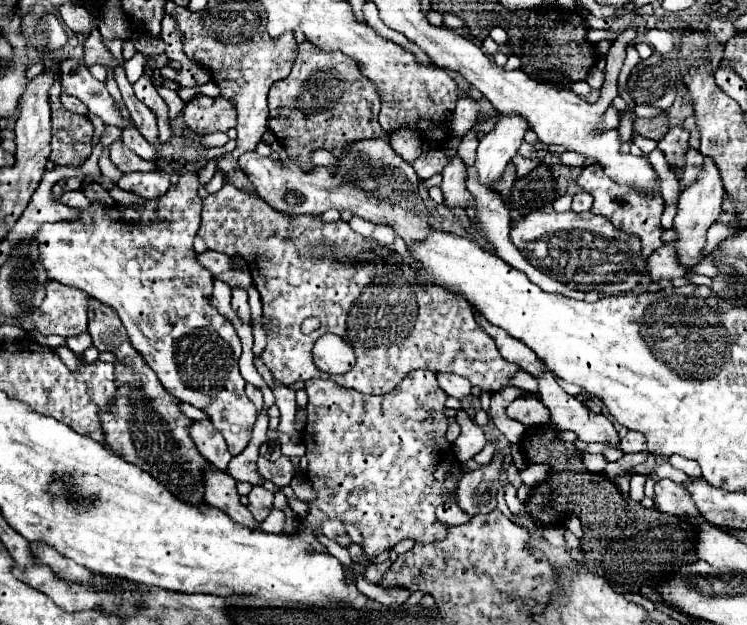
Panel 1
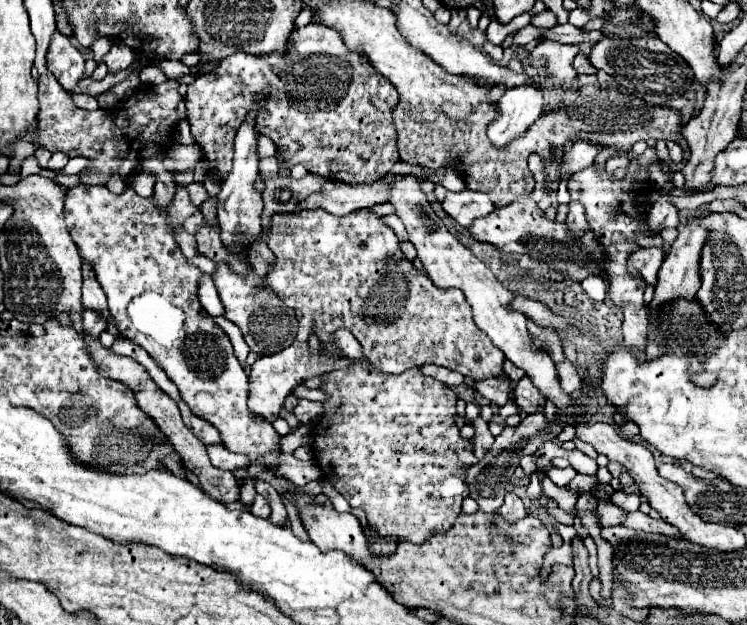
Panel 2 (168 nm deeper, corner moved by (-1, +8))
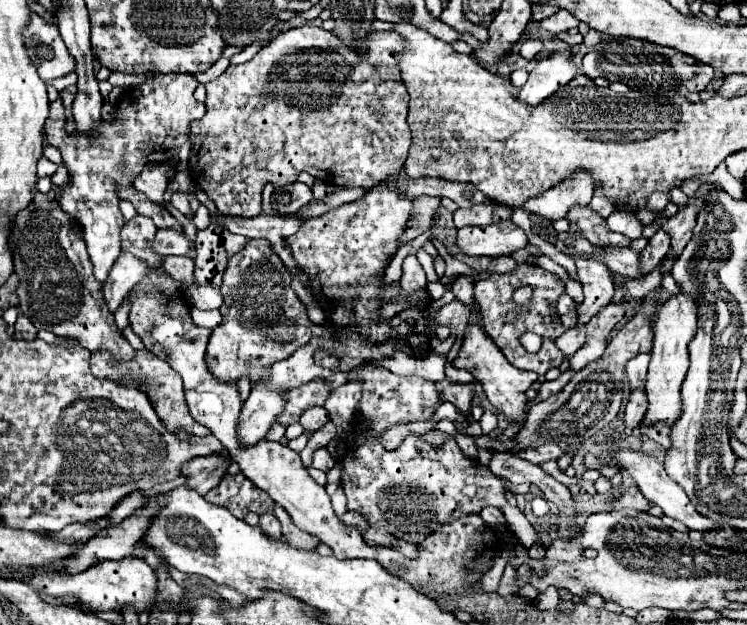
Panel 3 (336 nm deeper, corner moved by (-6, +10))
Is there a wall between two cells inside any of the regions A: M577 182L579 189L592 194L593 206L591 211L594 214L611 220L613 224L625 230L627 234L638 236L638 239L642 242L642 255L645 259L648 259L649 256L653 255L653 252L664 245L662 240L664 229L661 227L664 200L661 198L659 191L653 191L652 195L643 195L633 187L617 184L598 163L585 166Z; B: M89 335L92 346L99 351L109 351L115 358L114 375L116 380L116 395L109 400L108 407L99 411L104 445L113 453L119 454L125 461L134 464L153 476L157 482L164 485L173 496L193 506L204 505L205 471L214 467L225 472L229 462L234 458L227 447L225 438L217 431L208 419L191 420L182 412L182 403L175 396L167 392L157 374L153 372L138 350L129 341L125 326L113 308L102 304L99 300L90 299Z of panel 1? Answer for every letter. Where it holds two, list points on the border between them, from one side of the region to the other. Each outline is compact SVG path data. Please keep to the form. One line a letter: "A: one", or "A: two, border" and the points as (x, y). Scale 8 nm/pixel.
A: one
B: two, border (194, 421), (189, 426), (188, 433), (193, 445), (211, 465)

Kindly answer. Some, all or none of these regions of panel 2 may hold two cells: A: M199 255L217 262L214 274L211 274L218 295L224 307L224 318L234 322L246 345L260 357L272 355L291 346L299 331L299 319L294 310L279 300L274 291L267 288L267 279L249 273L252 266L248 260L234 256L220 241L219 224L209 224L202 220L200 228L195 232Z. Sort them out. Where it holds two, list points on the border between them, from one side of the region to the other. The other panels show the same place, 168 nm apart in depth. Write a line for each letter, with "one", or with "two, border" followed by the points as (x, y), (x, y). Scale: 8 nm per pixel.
A: two, border (217, 263), (225, 261), (238, 273), (248, 273)

